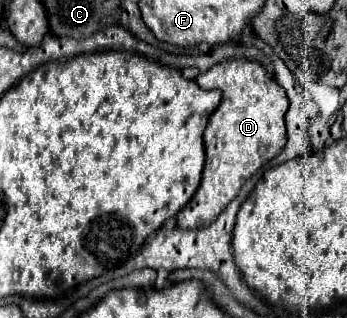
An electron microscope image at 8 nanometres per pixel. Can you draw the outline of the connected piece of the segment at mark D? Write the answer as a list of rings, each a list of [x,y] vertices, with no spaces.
[[[240,58],[226,60],[200,74],[196,82],[202,90],[220,90],[222,100],[204,130],[206,164],[202,182],[194,198],[176,216],[176,226],[182,230],[210,226],[210,222],[214,222],[216,216],[236,198],[242,184],[286,146],[284,114],[288,110],[288,98],[282,86],[268,78],[258,62]]]

